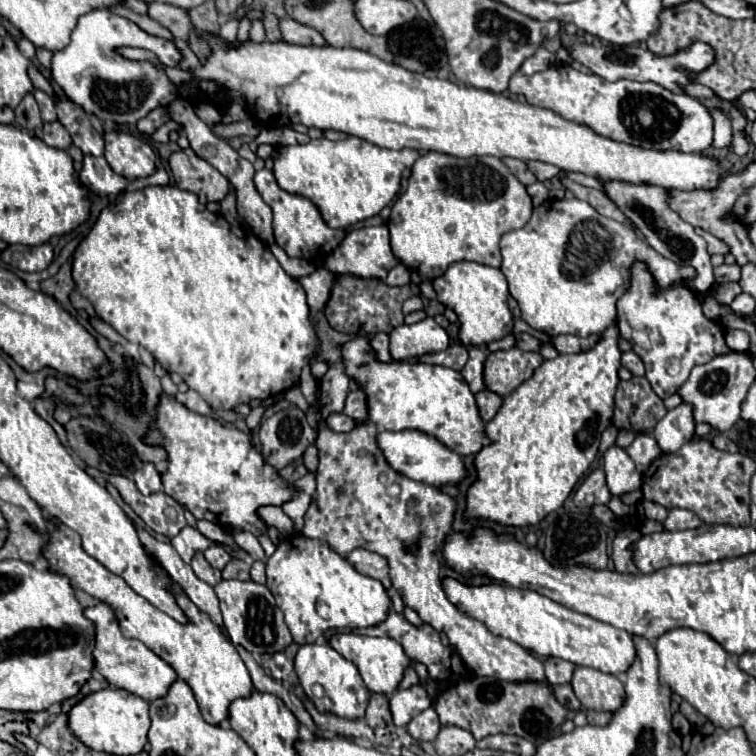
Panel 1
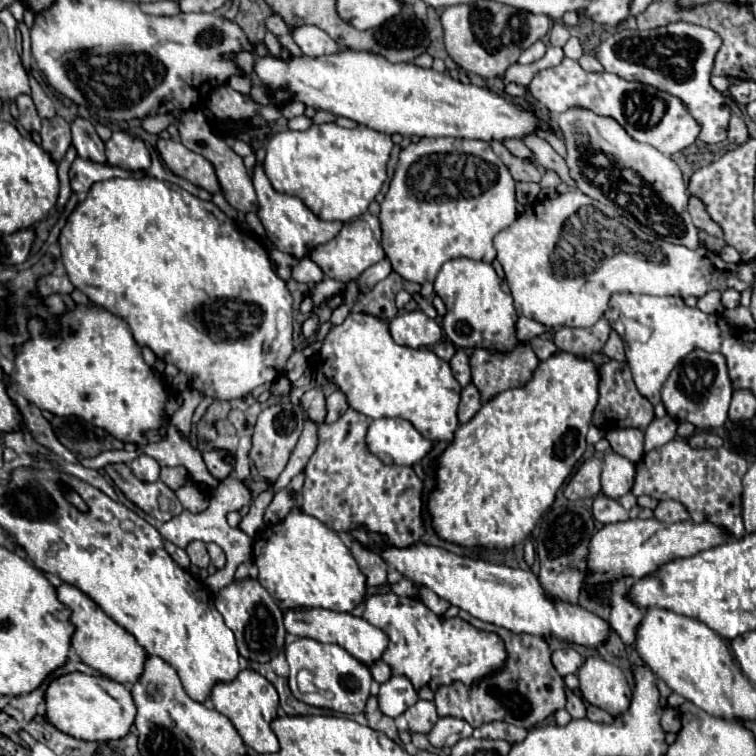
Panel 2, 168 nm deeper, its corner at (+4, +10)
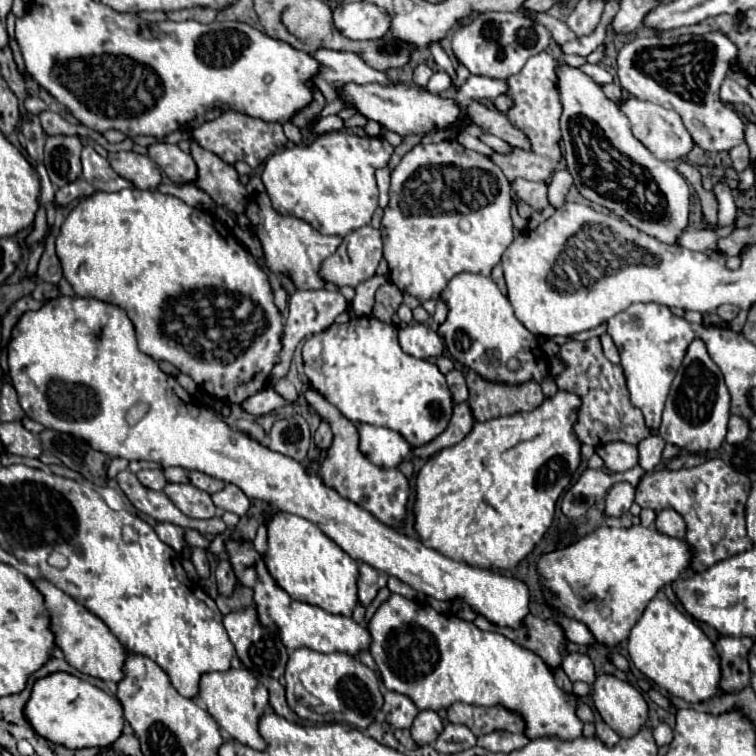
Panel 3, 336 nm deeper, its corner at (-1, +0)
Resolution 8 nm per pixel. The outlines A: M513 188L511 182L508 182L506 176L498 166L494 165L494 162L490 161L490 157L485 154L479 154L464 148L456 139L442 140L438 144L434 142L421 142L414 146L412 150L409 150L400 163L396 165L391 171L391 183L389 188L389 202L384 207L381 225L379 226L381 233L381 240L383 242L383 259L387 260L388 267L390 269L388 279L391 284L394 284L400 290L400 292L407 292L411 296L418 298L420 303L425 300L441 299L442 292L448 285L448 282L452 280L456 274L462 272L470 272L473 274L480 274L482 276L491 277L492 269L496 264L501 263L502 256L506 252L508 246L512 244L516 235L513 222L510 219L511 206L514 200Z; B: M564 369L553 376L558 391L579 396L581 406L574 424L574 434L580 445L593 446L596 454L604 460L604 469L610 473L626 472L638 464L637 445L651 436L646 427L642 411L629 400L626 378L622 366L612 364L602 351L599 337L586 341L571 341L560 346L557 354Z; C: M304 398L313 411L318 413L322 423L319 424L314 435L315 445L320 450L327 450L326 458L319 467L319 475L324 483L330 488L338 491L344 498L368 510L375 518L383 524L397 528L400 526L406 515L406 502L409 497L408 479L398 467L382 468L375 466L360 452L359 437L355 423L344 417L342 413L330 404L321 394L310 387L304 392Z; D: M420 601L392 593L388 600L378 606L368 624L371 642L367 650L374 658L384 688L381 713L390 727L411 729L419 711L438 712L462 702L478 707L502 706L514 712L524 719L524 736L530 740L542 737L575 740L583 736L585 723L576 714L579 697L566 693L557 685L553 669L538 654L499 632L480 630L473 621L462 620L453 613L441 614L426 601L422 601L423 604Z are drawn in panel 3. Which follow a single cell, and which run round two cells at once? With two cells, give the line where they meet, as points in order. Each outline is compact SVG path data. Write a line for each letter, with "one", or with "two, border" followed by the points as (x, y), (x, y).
A: one
B: two, border (636, 446), (625, 441), (614, 440), (598, 445), (595, 448)
C: two, border (322, 421), (329, 426), (332, 434), (332, 441), (327, 449)
D: two, border (384, 690), (403, 693), (419, 710)

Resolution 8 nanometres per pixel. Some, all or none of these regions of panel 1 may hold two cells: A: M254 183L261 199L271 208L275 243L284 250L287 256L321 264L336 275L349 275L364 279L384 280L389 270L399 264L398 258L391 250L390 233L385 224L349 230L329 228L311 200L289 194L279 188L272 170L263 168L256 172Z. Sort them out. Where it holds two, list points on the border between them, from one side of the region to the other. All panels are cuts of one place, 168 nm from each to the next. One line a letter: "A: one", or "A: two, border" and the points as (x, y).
A: two, border (348, 230), (340, 243), (320, 263)

